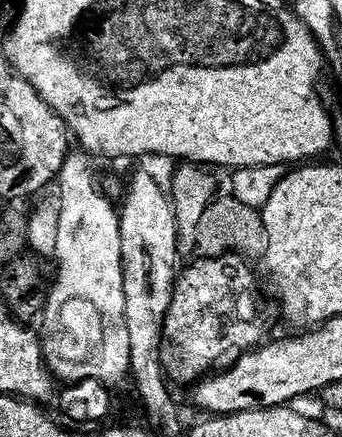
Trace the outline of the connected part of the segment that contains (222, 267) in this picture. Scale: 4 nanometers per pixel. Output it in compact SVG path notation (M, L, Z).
M240 256L202 257L198 261L194 266L189 266L186 270L184 267L180 271L176 279L173 303L162 329L161 364L164 374L170 383L178 382L186 388L192 387L218 368L234 365L242 354L248 354L262 341L260 328L253 323L251 315L245 314L245 298L241 295L249 282L246 259Z

